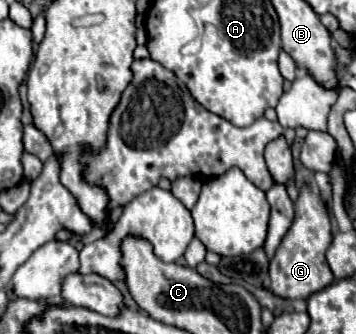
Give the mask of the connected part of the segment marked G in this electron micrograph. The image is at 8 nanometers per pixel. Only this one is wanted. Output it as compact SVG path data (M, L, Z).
M311 186L299 188L299 198L295 200L295 220L287 230L281 246L275 252L275 258L269 264L271 292L281 298L309 298L311 294L329 286L335 278L331 268L327 266L325 252L333 240L331 232L331 214L321 198L321 194L313 192Z

